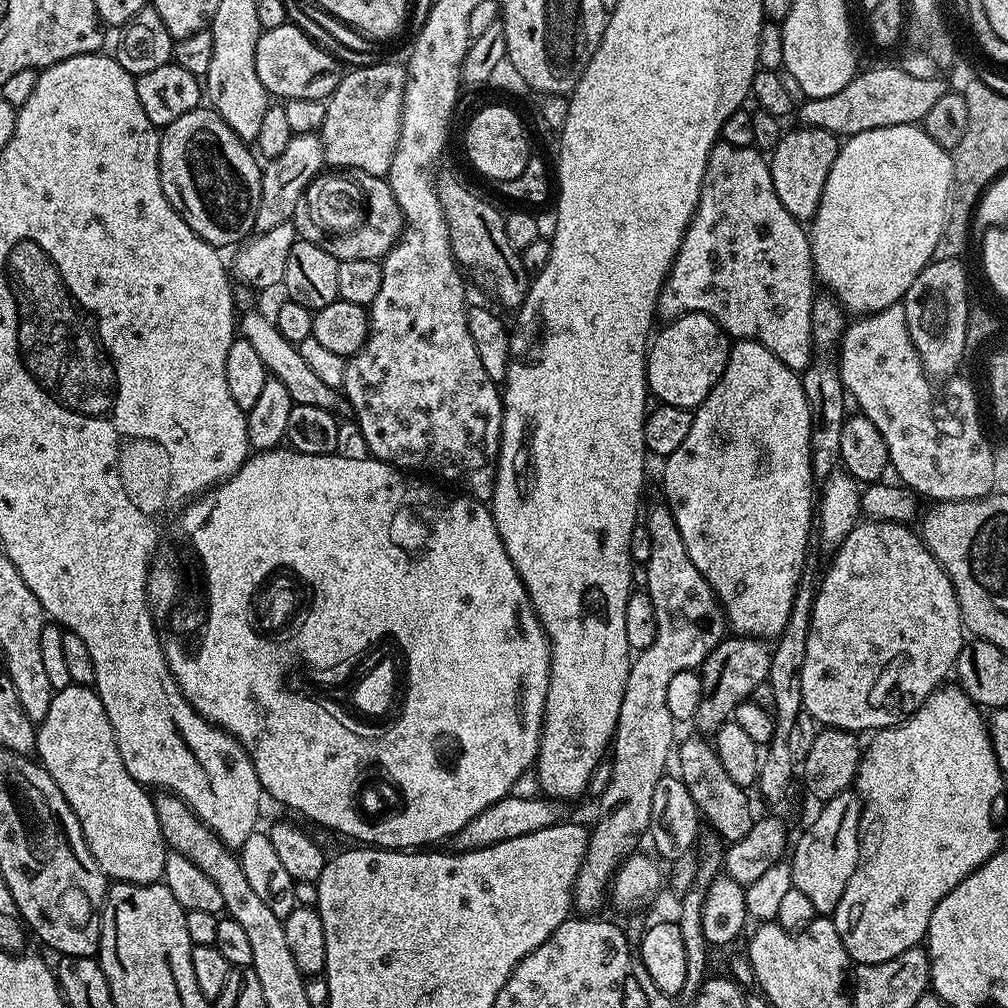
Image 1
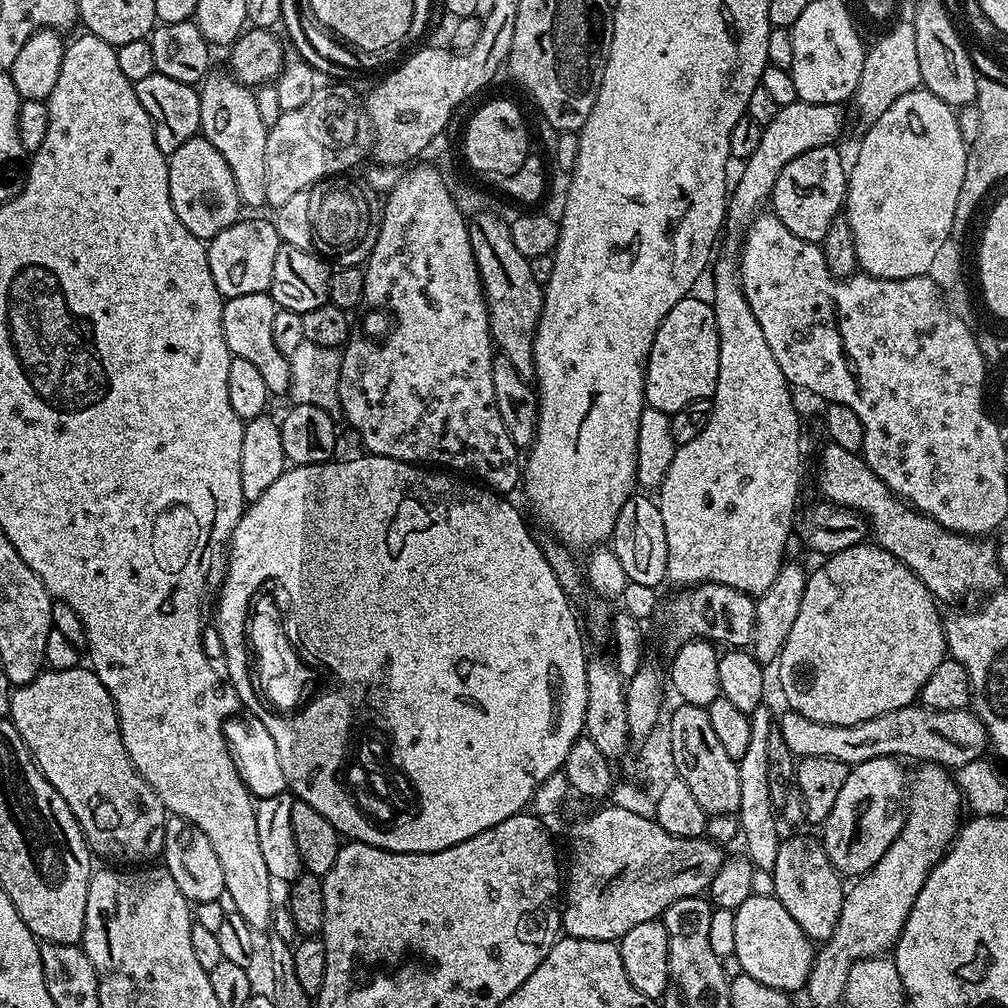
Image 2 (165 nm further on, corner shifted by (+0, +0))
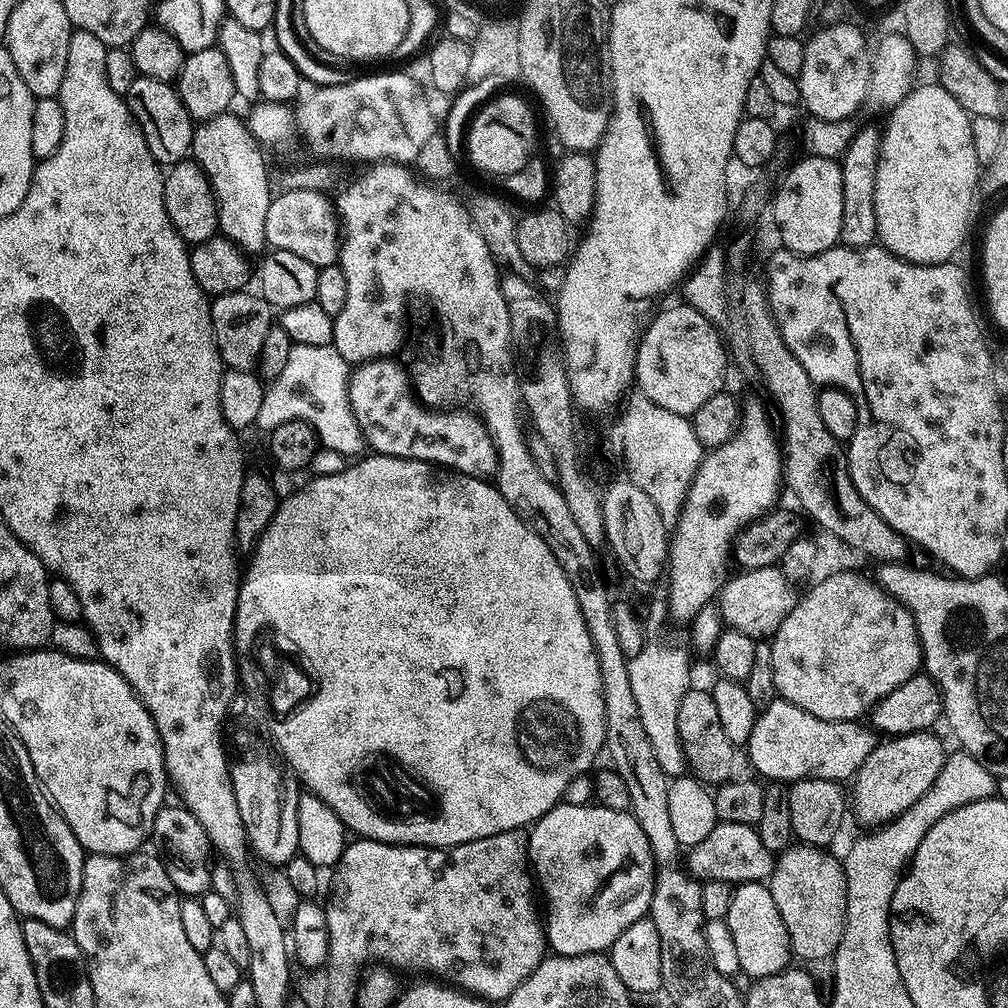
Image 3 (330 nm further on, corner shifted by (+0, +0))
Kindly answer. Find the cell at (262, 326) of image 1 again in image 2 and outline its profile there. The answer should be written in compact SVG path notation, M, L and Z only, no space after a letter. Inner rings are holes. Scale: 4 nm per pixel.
M259 292L258 294L238 295L229 297L223 306L222 328L223 337L226 338L227 348L233 356L245 358L246 361L253 363L262 378L265 379L266 386L271 395L285 395L289 388L289 362L288 357L281 354L281 351L274 346L273 334L271 333L271 323L274 322L274 314L277 307L269 293Z

